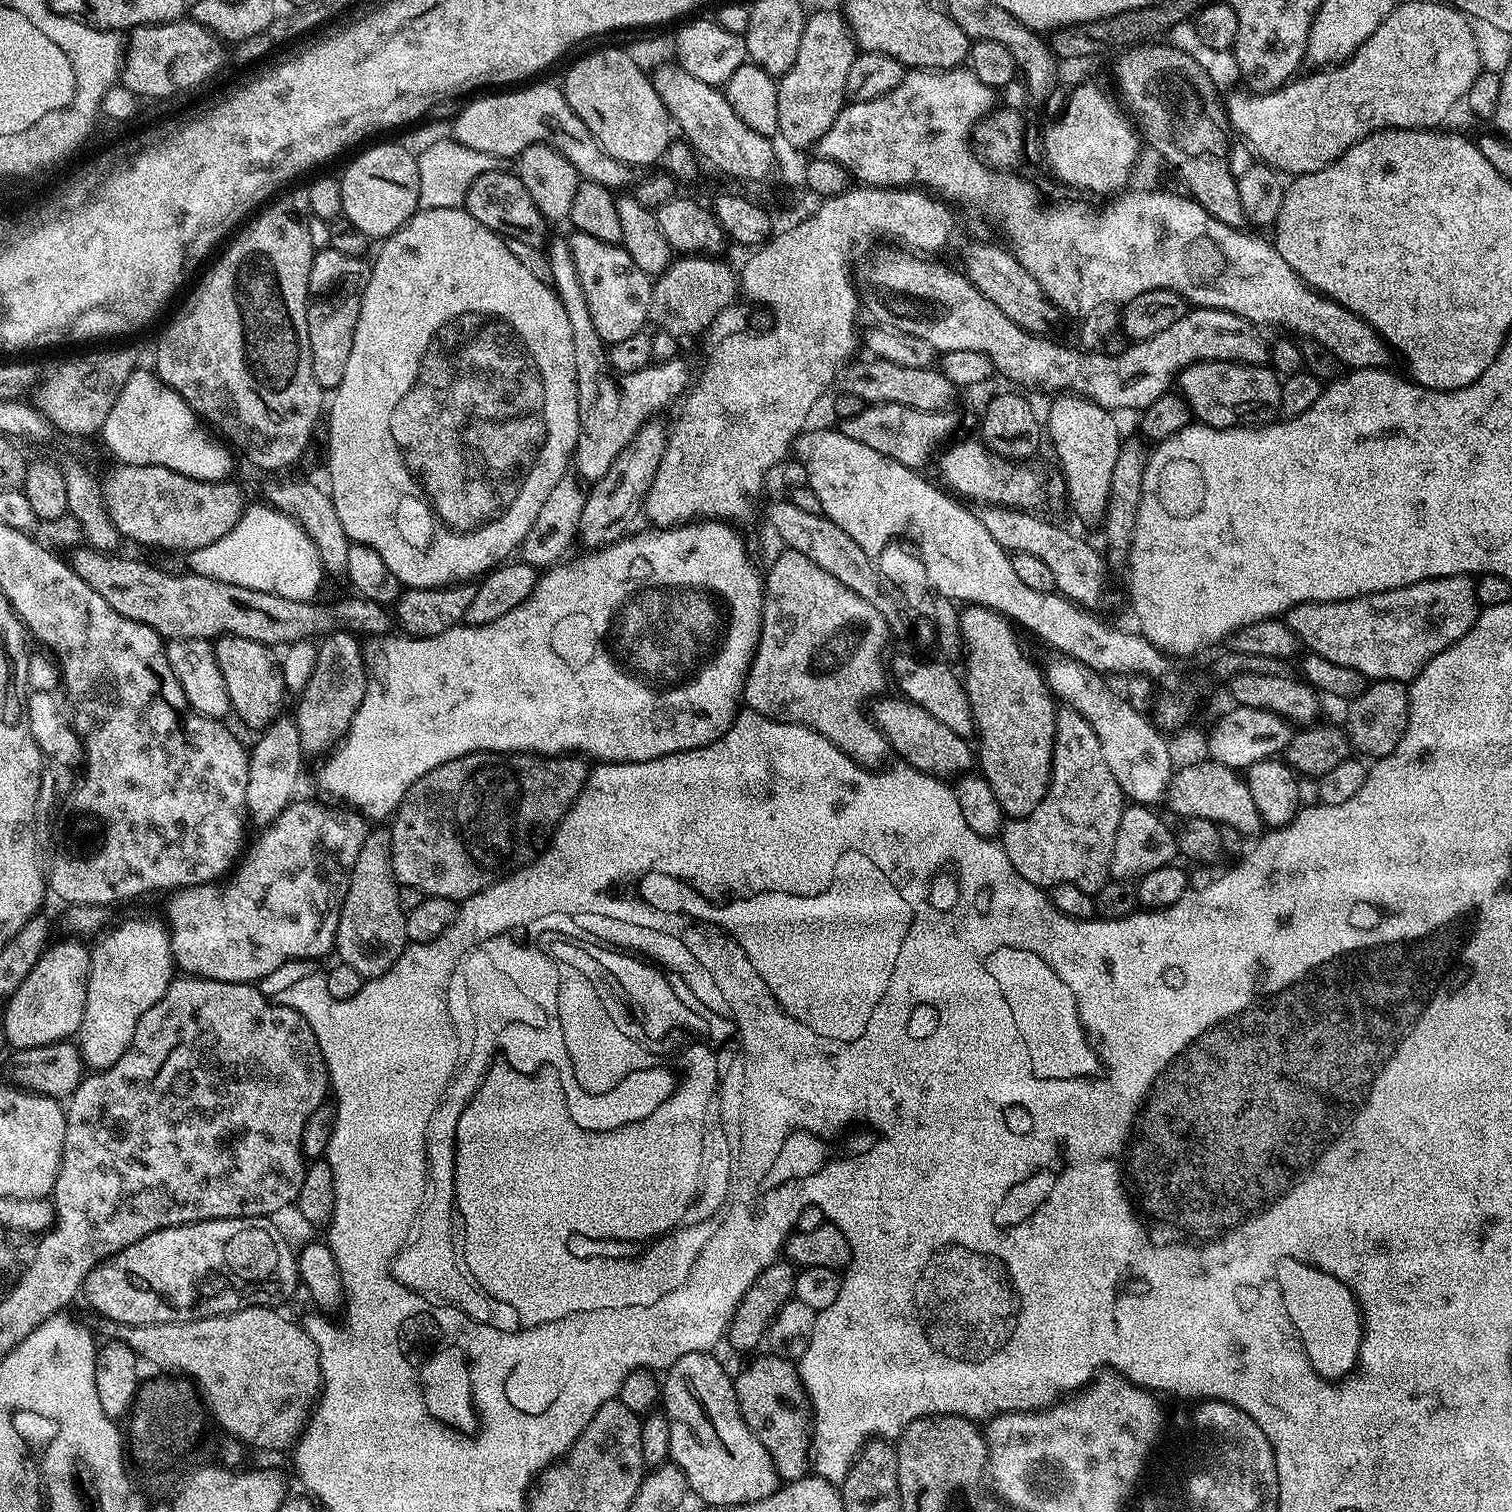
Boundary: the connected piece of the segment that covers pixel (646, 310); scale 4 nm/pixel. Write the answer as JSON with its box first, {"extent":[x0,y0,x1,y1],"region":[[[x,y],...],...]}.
{"extent":[570,231,653,345],"region":[[[573,231],[570,236],[575,265],[578,266],[578,278],[582,282],[582,290],[586,290],[586,302],[590,305],[590,318],[594,318],[594,330],[603,338],[605,345],[623,342],[630,334],[638,334],[650,320],[652,311],[653,277],[647,276],[638,266],[634,266],[634,258],[620,244],[598,242],[598,238],[590,238],[590,234]]]}

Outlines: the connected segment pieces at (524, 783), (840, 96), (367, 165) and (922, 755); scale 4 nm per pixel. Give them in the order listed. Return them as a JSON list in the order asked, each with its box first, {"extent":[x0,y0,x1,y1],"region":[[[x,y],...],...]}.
[{"extent":[390,752,589,902],"region":[[[471,752],[462,758],[454,758],[442,766],[430,770],[430,774],[418,778],[418,782],[414,782],[414,786],[410,786],[410,790],[406,790],[402,802],[397,806],[390,820],[392,869],[396,875],[397,885],[412,886],[422,892],[424,896],[437,896],[438,898],[463,902],[469,900],[474,894],[486,890],[491,884],[497,884],[504,877],[511,876],[513,872],[528,867],[552,843],[556,829],[560,827],[565,814],[572,809],[572,804],[578,798],[578,794],[584,789],[589,771],[589,761],[579,755],[541,756],[535,752]]]},{"extent":[777,10,857,147],"region":[[[820,10],[807,17],[795,64],[777,85],[778,134],[788,145],[813,147],[834,124],[834,118],[846,104],[846,79],[857,51],[855,36],[841,11]]]},{"extent":[338,144,420,238],"region":[[[400,144],[368,148],[338,180],[338,204],[350,223],[369,238],[387,238],[420,208],[418,159]]]},{"extent":[870,695,974,778],"region":[[[881,695],[873,699],[872,712],[870,708],[870,719],[876,726],[877,733],[885,736],[888,747],[893,753],[900,755],[903,763],[911,764],[920,772],[927,772],[929,776],[941,778],[957,777],[965,773],[974,764],[974,748],[968,745],[969,741],[963,736],[954,734],[954,730],[948,729],[934,714],[926,714],[922,706],[918,706],[912,700],[903,695],[896,696]]]}]

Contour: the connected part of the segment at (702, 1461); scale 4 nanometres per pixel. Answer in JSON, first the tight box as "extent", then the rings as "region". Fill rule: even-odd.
{"extent":[662,1352,778,1509],"region":[[[712,1352],[682,1354],[678,1362],[666,1369],[662,1376],[662,1412],[670,1426],[670,1460],[686,1474],[688,1487],[700,1500],[705,1500],[713,1509],[718,1506],[749,1504],[758,1498],[766,1498],[775,1489],[778,1477],[774,1462],[766,1454],[766,1446],[754,1438],[754,1434],[740,1417],[736,1405],[736,1390],[733,1377],[715,1360]]]}

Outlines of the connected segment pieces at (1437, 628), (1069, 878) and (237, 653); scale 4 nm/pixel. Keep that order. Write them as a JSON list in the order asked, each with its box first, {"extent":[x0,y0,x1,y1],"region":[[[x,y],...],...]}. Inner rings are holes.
[{"extent":[1286,576,1478,682],"region":[[[1443,576],[1433,580],[1423,580],[1408,588],[1395,588],[1385,592],[1375,592],[1369,596],[1359,596],[1349,600],[1331,600],[1325,604],[1299,604],[1286,613],[1286,623],[1292,635],[1308,652],[1316,652],[1338,666],[1350,666],[1358,670],[1369,681],[1398,680],[1411,682],[1442,650],[1446,650],[1470,626],[1474,626],[1478,615],[1476,586],[1466,576]]]},{"extent":[1002,706,1125,894],"region":[[[1060,706],[1056,709],[1056,746],[1052,755],[1052,780],[1048,783],[1048,793],[1030,815],[1018,816],[1005,823],[1002,843],[1010,862],[1014,862],[1014,870],[1018,870],[1026,882],[1034,882],[1034,886],[1045,890],[1051,890],[1056,884],[1073,884],[1095,894],[1110,879],[1108,867],[1114,850],[1114,838],[1125,807],[1125,794],[1106,764],[1098,734],[1090,721],[1078,710]]]},{"extent":[214,636,285,730],"region":[[[222,636],[215,641],[214,649],[218,670],[222,670],[222,678],[226,682],[226,690],[230,694],[232,712],[240,715],[250,727],[263,730],[276,717],[285,711],[283,674],[277,661],[265,645],[241,636]]]}]

